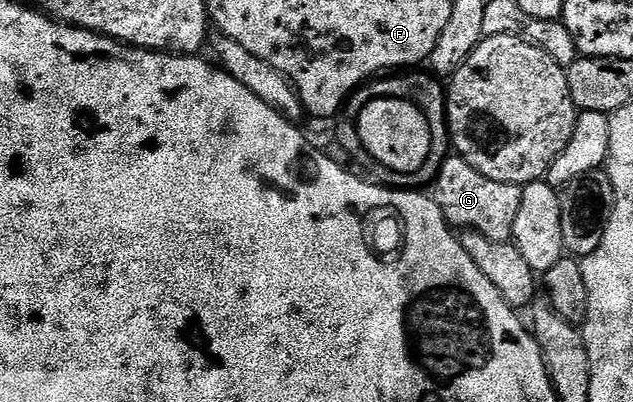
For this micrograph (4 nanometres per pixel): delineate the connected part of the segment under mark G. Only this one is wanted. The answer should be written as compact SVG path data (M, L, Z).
M450 156L438 169L438 176L432 183L432 197L440 212L444 212L450 227L497 242L510 242L513 239L516 215L520 213L522 187L504 184L500 180L488 180L488 176L476 172L468 160Z

